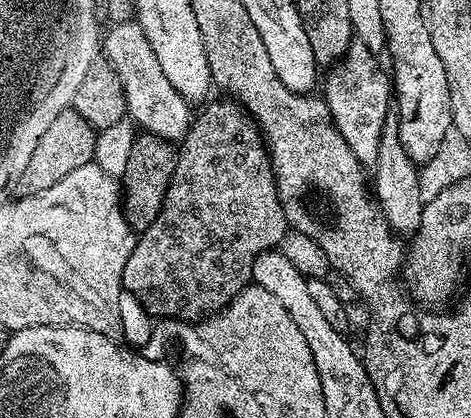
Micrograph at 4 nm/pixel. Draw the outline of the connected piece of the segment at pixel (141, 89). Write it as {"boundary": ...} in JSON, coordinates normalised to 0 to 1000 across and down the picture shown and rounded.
{"boundary":[[[287,48],[248,53],[238,74],[217,91],[217,129],[234,165],[255,184],[263,203],[263,251],[274,285],[299,313],[327,321],[350,335],[389,333],[412,280],[410,256],[352,191],[344,172],[344,153],[335,153],[335,134],[327,134],[327,115],[318,115],[318,96],[301,77]]]}

